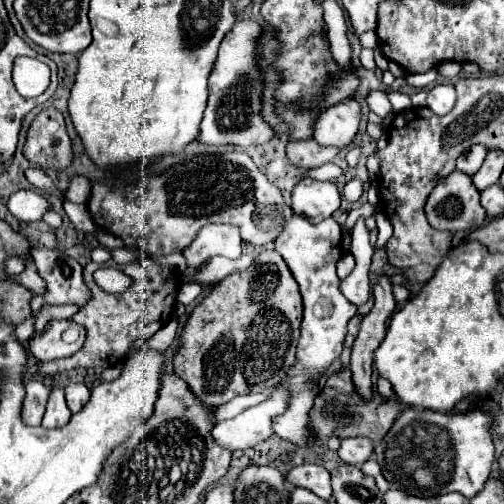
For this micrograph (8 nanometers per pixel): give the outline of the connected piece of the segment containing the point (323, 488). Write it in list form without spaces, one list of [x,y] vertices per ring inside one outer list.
[[[300,465],[300,467],[294,467],[286,475],[286,479],[294,487],[304,487],[304,489],[316,493],[318,497],[322,497],[326,501],[332,495],[332,489],[330,489],[330,473],[322,465]]]

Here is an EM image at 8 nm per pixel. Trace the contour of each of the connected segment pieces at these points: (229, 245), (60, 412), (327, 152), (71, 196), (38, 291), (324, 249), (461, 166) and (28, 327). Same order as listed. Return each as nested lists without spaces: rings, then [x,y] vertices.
[[[206,225],[198,231],[198,237],[182,251],[188,267],[198,267],[214,255],[238,259],[242,255],[242,237],[238,227],[230,225]]]
[[[54,387],[46,405],[46,413],[42,419],[42,427],[46,429],[54,429],[54,427],[62,427],[68,423],[70,419],[70,409],[66,407],[66,399],[64,399],[64,389],[62,387]]]
[[[314,139],[292,141],[292,143],[288,143],[286,149],[288,149],[290,163],[294,163],[296,167],[304,167],[304,169],[322,167],[324,163],[330,163],[338,153],[336,147],[322,147],[322,145],[314,143]]]
[[[70,175],[68,187],[64,191],[64,199],[66,201],[72,201],[72,203],[88,203],[90,189],[92,189],[92,185],[90,185],[90,181],[86,177]]]
[[[30,263],[30,267],[26,267],[26,271],[22,271],[22,275],[18,275],[16,283],[24,285],[28,291],[32,291],[34,295],[42,295],[42,291],[46,291],[44,281],[40,279],[40,275],[36,273],[36,265]]]
[[[292,215],[292,219],[286,223],[284,231],[276,239],[276,251],[282,255],[282,259],[290,267],[294,279],[300,285],[300,293],[304,299],[304,319],[300,327],[302,335],[298,343],[296,365],[288,371],[288,377],[282,381],[292,391],[290,407],[286,413],[280,415],[280,417],[288,417],[288,423],[274,421],[274,433],[280,439],[286,439],[296,445],[304,445],[310,439],[306,419],[308,419],[308,411],[312,407],[312,401],[318,389],[308,385],[308,379],[324,375],[326,367],[342,353],[346,325],[358,311],[358,307],[350,303],[338,289],[340,279],[336,275],[336,261],[342,255],[340,241],[342,241],[340,225],[332,217],[314,225],[306,217],[300,217],[300,215]]]
[[[480,145],[470,147],[468,153],[464,153],[464,155],[458,157],[458,161],[456,161],[456,169],[462,171],[462,173],[466,173],[466,175],[474,175],[474,173],[482,167],[486,153],[488,153],[486,147],[480,147]]]
[[[26,319],[26,321],[22,321],[18,327],[14,327],[14,337],[16,337],[16,341],[18,343],[26,343],[30,337],[32,337],[32,333],[34,333],[34,319]]]

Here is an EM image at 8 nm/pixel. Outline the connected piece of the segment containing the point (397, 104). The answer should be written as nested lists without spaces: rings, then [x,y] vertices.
[[[399,91],[389,92],[387,93],[387,97],[393,108],[395,108],[394,111],[396,114],[412,107],[410,97],[404,93]]]

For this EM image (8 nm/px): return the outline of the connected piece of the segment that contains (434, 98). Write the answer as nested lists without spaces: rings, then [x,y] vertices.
[[[436,85],[426,99],[426,105],[436,113],[436,115],[446,115],[456,103],[456,93],[452,85]]]

